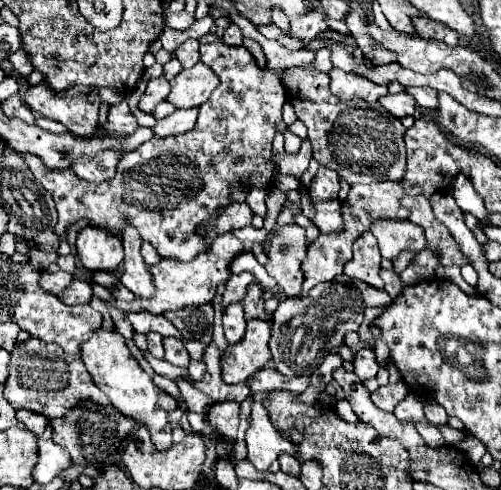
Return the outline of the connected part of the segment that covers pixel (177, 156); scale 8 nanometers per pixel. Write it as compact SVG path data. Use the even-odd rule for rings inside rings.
M221 40L201 46L201 62L205 62L219 76L221 84L211 94L211 98L199 108L199 118L195 128L191 132L177 136L153 138L141 144L137 150L127 152L119 160L117 172L111 180L101 184L89 184L79 180L73 170L47 170L43 162L33 154L21 154L33 176L55 198L55 208L59 212L59 222L55 226L55 232L59 236L65 236L67 226L79 218L87 218L91 224L111 232L119 232L123 230L123 226L135 226L141 238L151 242L163 258L179 258L183 262L189 262L205 250L205 240L195 234L197 224L209 220L215 208L227 206L231 202L229 198L231 184L247 184L247 186L273 184L277 166L271 158L271 144L277 132L275 124L281 120L281 106L285 104L285 88L281 80L271 70L259 70L255 58L245 46L227 46ZM117 214L127 214L127 218L123 218L123 226L109 224L115 222Z

